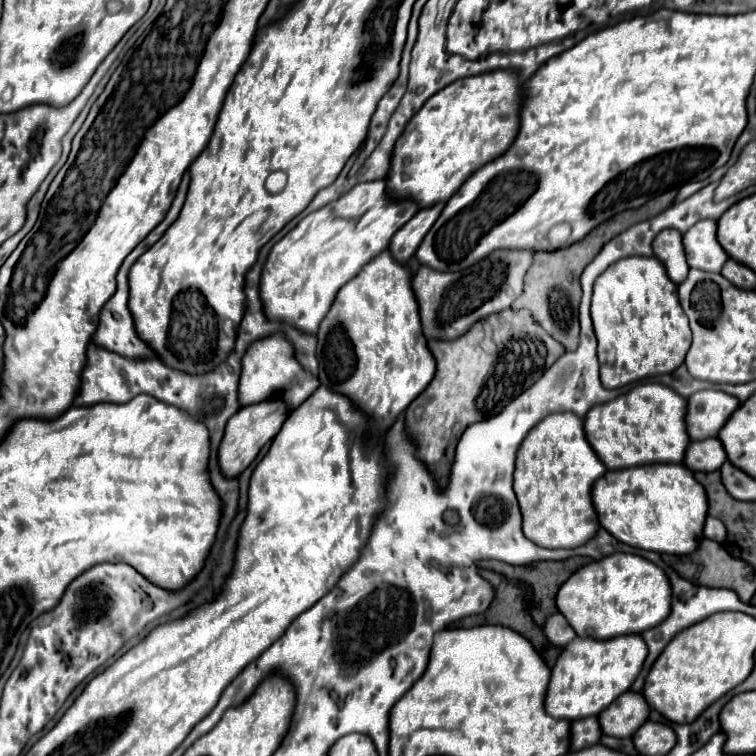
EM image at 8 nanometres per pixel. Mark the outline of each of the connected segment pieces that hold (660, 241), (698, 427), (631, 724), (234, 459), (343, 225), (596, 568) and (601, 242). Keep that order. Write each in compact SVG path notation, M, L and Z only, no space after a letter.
M677 230L659 232L653 240L653 252L655 252L655 258L659 258L665 264L669 278L675 284L681 284L681 280L685 280L689 272L683 244L681 244L681 232Z
M701 390L689 396L687 432L691 440L705 440L717 436L725 420L739 408L739 400L721 390Z
M641 692L621 694L605 712L601 712L599 722L603 734L615 738L629 738L641 728L649 718L649 704Z
M265 400L261 404L245 406L237 414L233 414L229 424L225 426L225 436L217 450L217 464L219 464L221 474L225 478L237 478L255 460L263 444L275 438L285 418L287 418L287 406L281 400Z
M385 180L357 184L353 190L343 194L339 200L323 206L321 210L311 212L305 216L291 232L287 232L273 248L263 266L261 282L259 282L259 296L263 302L263 312L271 322L287 322L305 334L317 334L325 312L329 312L337 290L347 284L353 276L361 272L365 264L369 264L379 252L387 250L391 236L417 214L419 206L411 200L393 202L385 194Z
M611 554L607 558L601 558L597 562L591 562L583 568L579 568L561 588L557 594L557 608L567 618L567 622L573 626L577 636L585 638L613 638L621 634L641 634L645 628L653 628L653 624L659 624L669 616L669 576L665 570L655 566L653 562L645 560L637 554Z
M659 196L637 210L627 210L619 216L613 216L605 224L599 224L589 236L585 236L577 244L571 244L567 248L559 248L555 252L537 252L533 256L533 264L531 264L529 272L525 274L525 288L523 288L521 296L511 304L511 308L513 310L521 310L521 308L529 310L533 314L533 320L537 324L541 324L541 328L545 328L545 332L549 332L549 336L553 336L553 340L563 344L567 352L575 350L579 344L577 308L579 308L579 300L581 300L581 286L579 286L581 272L613 236L617 236L621 230L629 228L631 224L637 224L641 220L655 216L661 210L665 210L665 208L661 208L661 196Z

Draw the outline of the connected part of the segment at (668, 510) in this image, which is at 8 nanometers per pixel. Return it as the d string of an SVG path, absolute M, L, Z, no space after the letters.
M649 464L649 466L635 466L627 470L613 470L607 472L597 484L593 484L593 504L599 514L601 526L611 532L617 540L643 548L653 550L659 554L693 554L697 550L699 540L703 540L703 528L709 512L709 500L705 488L695 480L695 474L685 468L685 464Z

